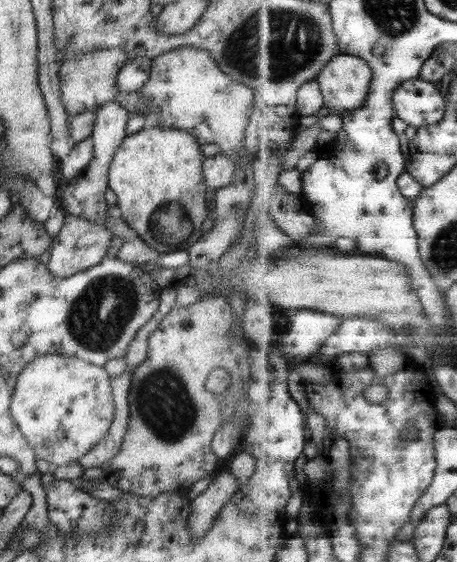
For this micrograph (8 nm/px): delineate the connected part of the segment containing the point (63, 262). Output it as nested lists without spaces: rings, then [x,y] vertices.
[[[65,213],[63,224],[56,236],[53,237],[49,250],[50,257],[48,258],[46,267],[53,275],[53,278],[61,280],[69,278],[72,274],[84,271],[86,268],[97,264],[105,257],[112,237],[112,234],[104,226],[96,225],[89,219]]]

